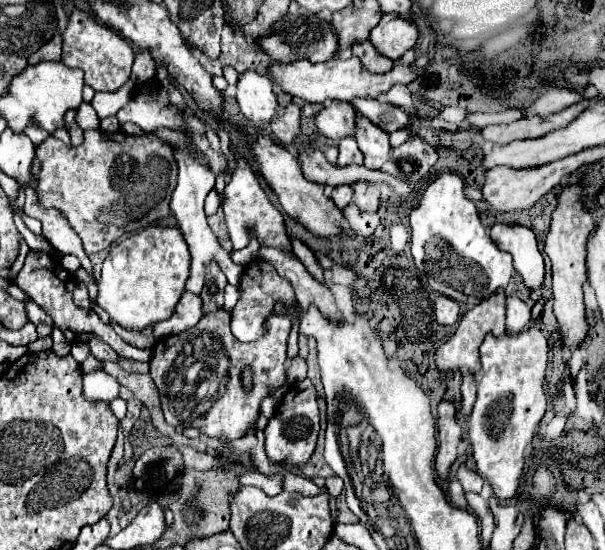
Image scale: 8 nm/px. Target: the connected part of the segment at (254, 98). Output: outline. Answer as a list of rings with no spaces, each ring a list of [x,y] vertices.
[[[243,71],[239,75],[235,101],[245,119],[257,127],[269,125],[271,117],[277,115],[277,97],[271,81],[257,71]]]

